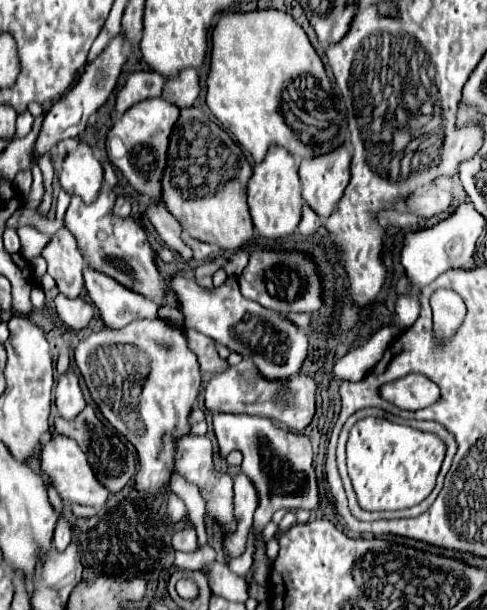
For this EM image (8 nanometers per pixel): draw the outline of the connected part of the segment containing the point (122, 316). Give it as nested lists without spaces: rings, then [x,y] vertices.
[[[85,268],[85,288],[87,294],[97,308],[105,328],[121,330],[133,320],[139,318],[157,318],[157,304],[141,298],[141,294],[133,294],[125,290],[125,286],[113,282],[113,278],[105,274],[97,274],[95,270]]]

